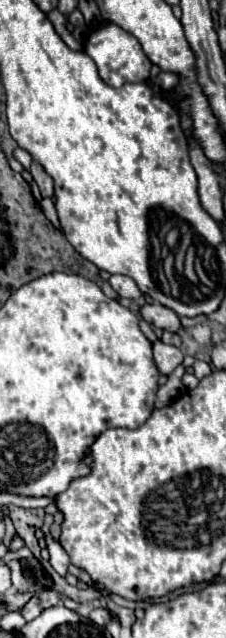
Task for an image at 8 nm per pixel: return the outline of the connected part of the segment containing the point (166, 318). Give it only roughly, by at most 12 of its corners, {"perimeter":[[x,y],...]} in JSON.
{"perimeter":[[145,303],[139,315],[159,329],[181,329],[177,313]]}

